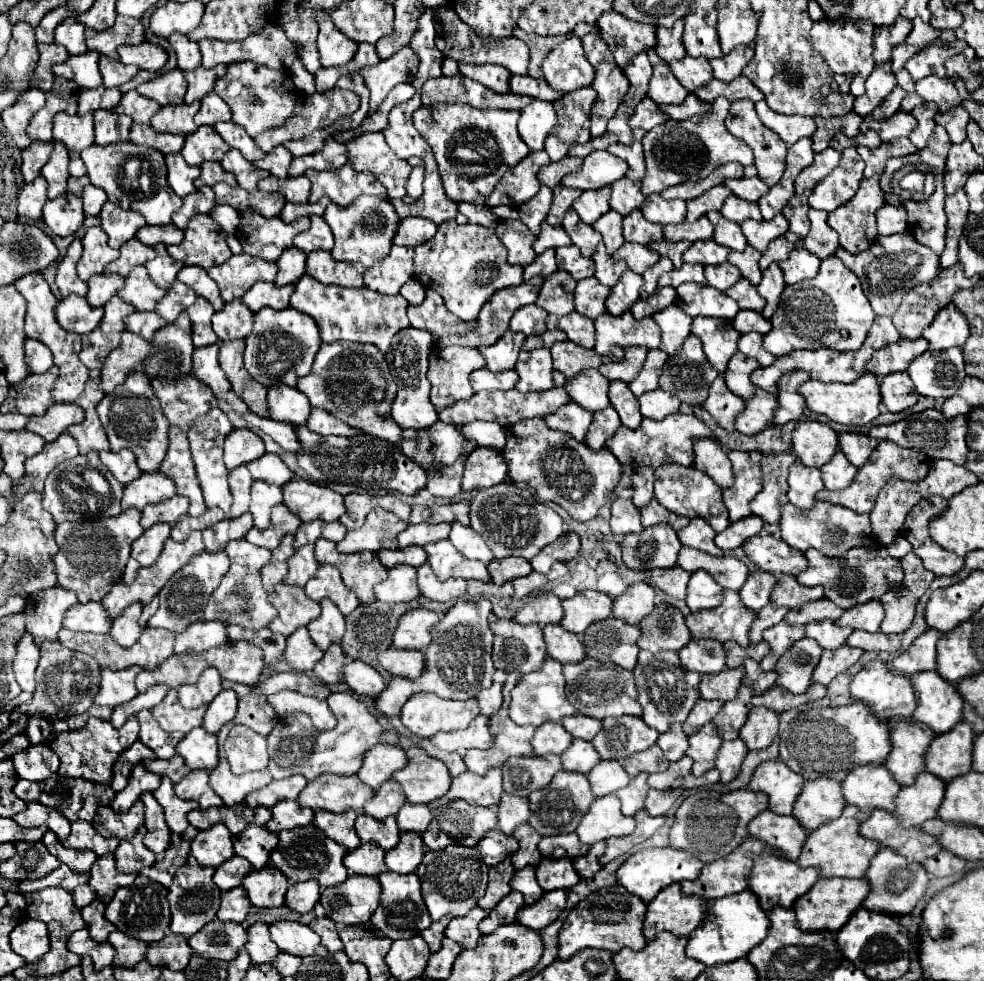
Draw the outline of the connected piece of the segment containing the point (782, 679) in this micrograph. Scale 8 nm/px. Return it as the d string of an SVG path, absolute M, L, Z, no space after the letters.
M799 639L799 643L787 649L779 663L775 665L775 671L779 673L777 685L785 687L791 693L807 691L807 687L811 685L815 663L819 661L821 653L823 649L813 639Z

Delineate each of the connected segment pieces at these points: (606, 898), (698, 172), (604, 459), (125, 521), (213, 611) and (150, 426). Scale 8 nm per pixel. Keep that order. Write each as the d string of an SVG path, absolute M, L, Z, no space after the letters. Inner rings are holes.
M613 885L609 889L599 889L579 901L575 909L567 915L561 933L559 933L559 959L569 959L585 947L607 949L611 953L621 951L623 947L643 949L647 939L643 935L643 921L647 913L647 903L637 895L631 895L625 887Z
M725 97L715 99L713 111L703 117L691 117L685 121L665 121L663 125L653 127L647 131L643 137L643 151L645 151L645 163L647 163L647 175L641 181L641 193L655 195L661 193L667 187L679 185L683 181L699 181L707 177L715 167L725 165L725 163L741 163L741 165L751 165L753 163L753 151L751 147L733 137L725 129L725 117L729 111L731 101Z
M539 417L523 419L507 429L503 457L513 483L527 483L535 489L541 501L561 505L577 521L593 519L611 499L611 493L621 479L621 465L609 449L595 453L585 443L579 443L561 431L549 429L545 419Z
M127 509L121 515L109 519L57 525L55 541L59 545L59 553L53 557L53 561L61 587L67 591L75 591L79 603L101 601L103 595L107 595L107 591L111 591L111 587L119 583L131 553L131 543L143 533L139 519L139 511Z
M241 539L241 541L231 541L225 547L225 553L231 559L231 567L225 573L225 577L221 579L221 585L213 591L213 595L209 599L205 619L207 621L217 619L217 621L223 621L225 625L241 625L247 629L267 627L271 623L271 619L275 619L275 615L277 615L275 607L267 599L267 591L261 581L261 569L263 569L263 565L271 563L271 551L255 547L255 545L247 543L245 539Z
M135 371L127 375L127 381L119 385L117 391L107 393L99 405L97 405L97 415L101 419L101 425L109 437L111 451L121 451L121 449L131 449L137 457L137 465L143 473L155 473L165 459L167 453L167 427L169 421L161 411L159 399L155 397L155 391L145 377L145 373Z

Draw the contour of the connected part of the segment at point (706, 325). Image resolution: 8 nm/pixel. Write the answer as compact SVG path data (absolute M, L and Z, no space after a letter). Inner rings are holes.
M693 319L693 335L703 343L703 351L715 371L721 375L727 371L731 355L737 351L739 333L731 327L727 319Z

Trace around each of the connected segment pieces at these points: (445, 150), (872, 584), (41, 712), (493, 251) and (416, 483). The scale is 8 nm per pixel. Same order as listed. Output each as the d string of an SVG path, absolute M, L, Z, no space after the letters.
M437 103L435 107L421 107L413 113L415 129L433 149L441 183L449 199L485 205L505 171L527 157L529 147L519 139L517 119L517 111L483 111L463 107L461 103Z
M858 547L850 549L850 557L827 557L817 549L811 549L805 553L809 567L807 571L797 575L797 581L805 587L821 585L825 589L825 597L833 603L839 603L839 607L849 609L859 603L879 599L887 591L891 591L893 585L903 581L903 569L899 559L893 559L888 555L886 547L872 549L870 547Z
M41 643L41 661L35 673L37 689L31 703L19 705L11 713L11 721L17 721L21 715L27 717L43 717L43 719L67 719L71 715L85 713L95 695L99 693L101 667L91 659L91 655L83 655L79 651L71 651L57 643Z
M447 221L437 225L433 239L415 247L415 279L425 285L425 289L437 291L447 309L459 319L475 319L481 305L503 287L523 283L523 267L507 263L507 249L499 243L493 229L481 225L457 225Z
M297 425L295 433L301 443L301 451L297 453L299 467L313 483L329 487L341 495L367 489L393 489L403 495L415 495L427 483L427 473L415 467L415 463L411 463L411 459L407 459L397 445L387 443L385 439L377 439L365 433L353 437L317 435L303 425Z

